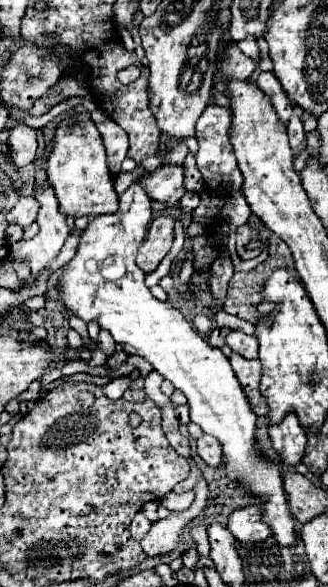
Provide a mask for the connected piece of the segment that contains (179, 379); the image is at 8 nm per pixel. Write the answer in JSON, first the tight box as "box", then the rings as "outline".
{"box":[58,155,298,547],"outline":[[[148,155],[140,167],[144,167],[144,173],[120,195],[118,211],[98,215],[86,227],[76,257],[66,265],[58,281],[62,291],[60,301],[86,323],[98,319],[100,327],[108,329],[114,341],[124,345],[126,353],[144,357],[164,379],[172,381],[186,395],[190,419],[204,433],[220,441],[228,481],[248,491],[260,503],[262,521],[272,529],[276,543],[280,547],[294,547],[298,541],[298,521],[290,515],[278,463],[266,457],[256,441],[258,415],[252,411],[228,357],[220,349],[210,347],[178,309],[154,299],[144,285],[146,273],[136,265],[136,253],[146,237],[146,225],[152,221],[152,199],[142,181],[162,167],[160,155]]]}

